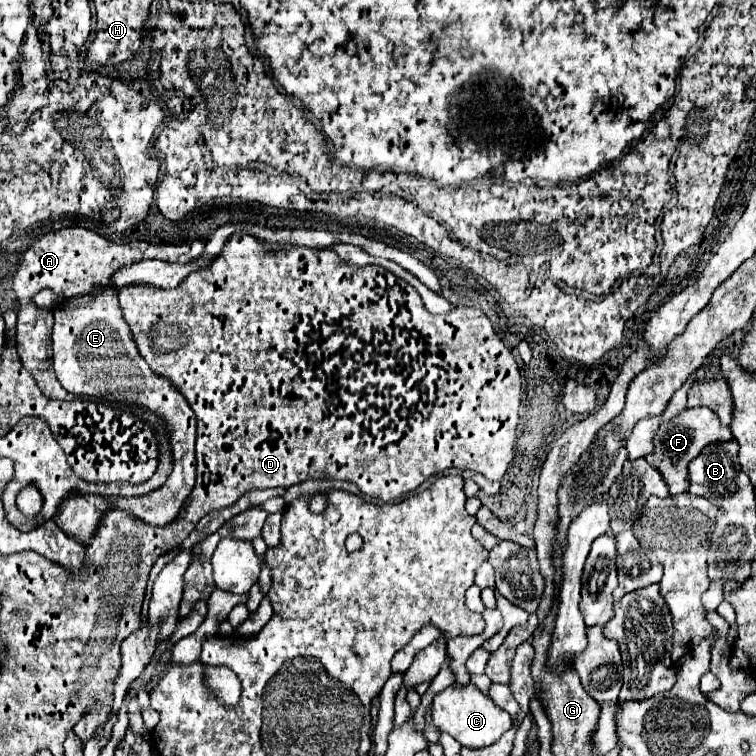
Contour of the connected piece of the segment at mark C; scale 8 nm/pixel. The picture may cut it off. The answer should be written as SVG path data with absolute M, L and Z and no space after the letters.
M469 682L467 686L453 684L433 698L433 724L443 732L449 730L447 734L451 734L463 746L485 748L497 742L501 734L513 726L513 718Z

